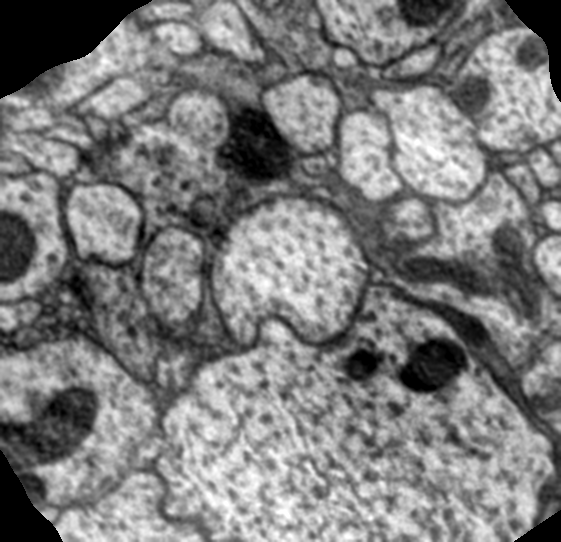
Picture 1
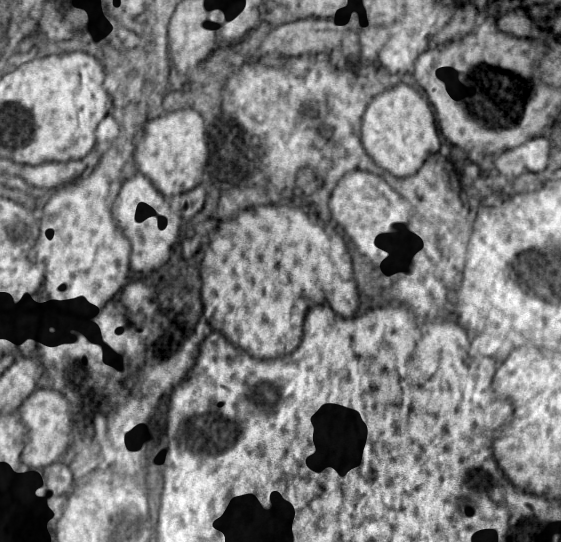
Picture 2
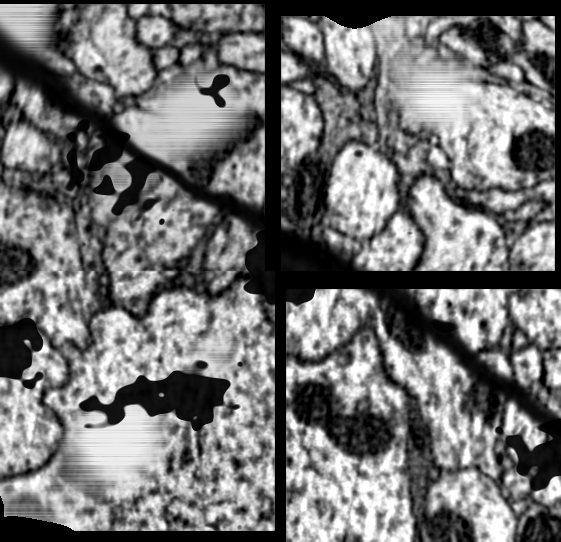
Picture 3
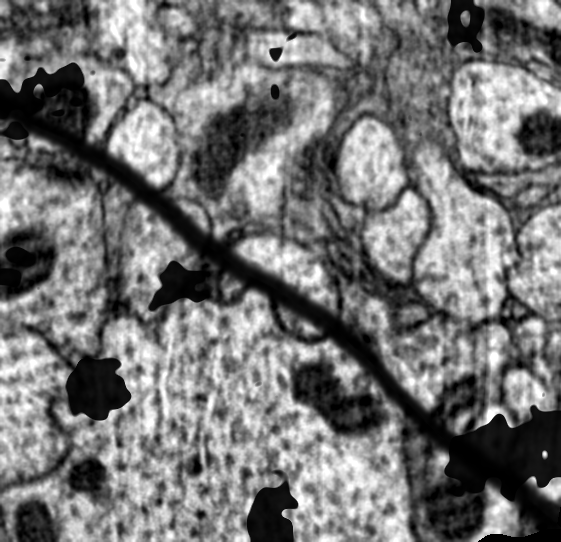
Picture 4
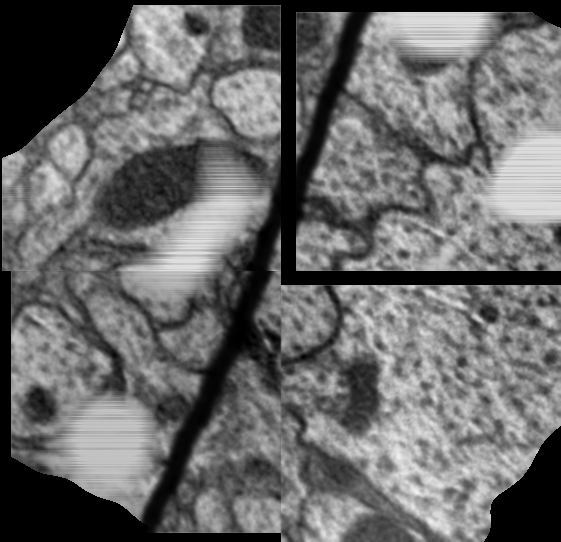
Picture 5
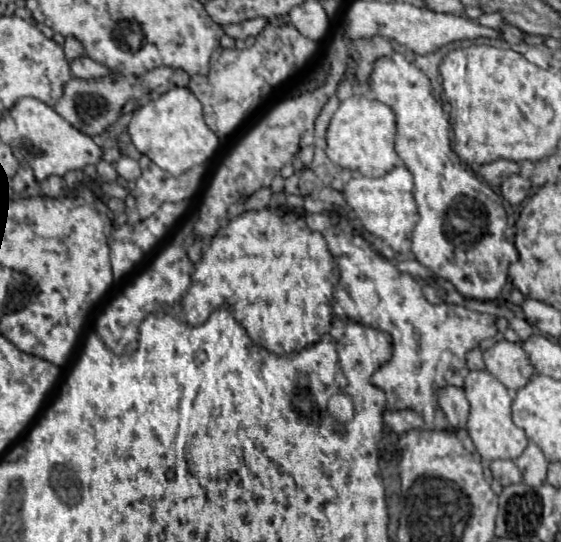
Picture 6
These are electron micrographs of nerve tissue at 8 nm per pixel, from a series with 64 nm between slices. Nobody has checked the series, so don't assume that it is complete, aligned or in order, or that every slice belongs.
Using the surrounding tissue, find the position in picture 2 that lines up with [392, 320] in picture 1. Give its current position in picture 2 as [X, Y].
[214, 374]

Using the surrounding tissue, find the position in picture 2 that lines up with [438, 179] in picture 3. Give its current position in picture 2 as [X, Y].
[104, 147]

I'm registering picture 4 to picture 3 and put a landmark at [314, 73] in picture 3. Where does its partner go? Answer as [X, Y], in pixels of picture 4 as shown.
[322, 54]

